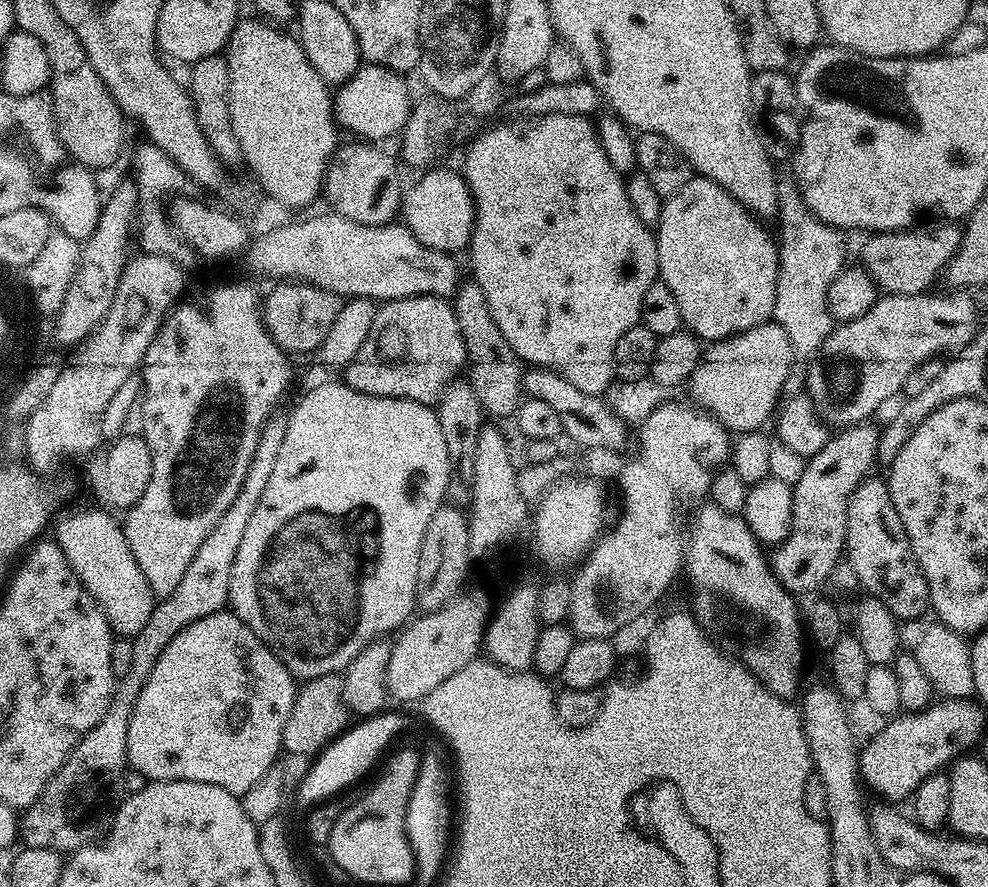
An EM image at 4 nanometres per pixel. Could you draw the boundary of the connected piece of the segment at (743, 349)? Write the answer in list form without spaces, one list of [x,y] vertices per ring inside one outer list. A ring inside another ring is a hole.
[[[768,320],[736,336],[711,343],[689,378],[688,390],[693,396],[691,399],[730,432],[759,431],[777,409],[793,360],[796,353],[788,334],[780,325]]]

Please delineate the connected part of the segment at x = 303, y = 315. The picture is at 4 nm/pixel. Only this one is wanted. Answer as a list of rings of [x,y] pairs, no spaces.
[[[280,282],[262,300],[262,319],[264,329],[274,338],[274,342],[289,354],[295,352],[315,353],[322,346],[334,318],[338,318],[342,305],[341,297],[330,290],[322,290],[313,284],[303,282]]]

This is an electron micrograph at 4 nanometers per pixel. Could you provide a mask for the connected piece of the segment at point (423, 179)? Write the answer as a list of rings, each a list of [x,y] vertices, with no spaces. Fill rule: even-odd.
[[[432,166],[420,176],[412,185],[407,185],[402,199],[402,223],[413,232],[414,237],[424,247],[449,254],[459,254],[472,243],[472,230],[476,226],[476,203],[472,200],[472,191],[468,188],[463,175],[452,168],[436,168]]]

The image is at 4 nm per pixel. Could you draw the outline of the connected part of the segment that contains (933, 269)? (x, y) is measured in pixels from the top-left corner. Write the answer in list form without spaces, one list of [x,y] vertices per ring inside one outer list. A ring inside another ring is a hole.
[[[940,222],[929,232],[901,230],[899,232],[877,232],[869,235],[860,252],[859,263],[870,274],[877,289],[894,296],[919,296],[927,293],[936,279],[941,279],[949,262],[960,249],[962,228],[956,222]]]

